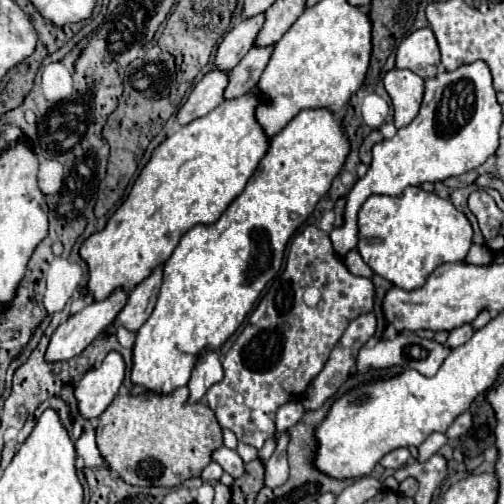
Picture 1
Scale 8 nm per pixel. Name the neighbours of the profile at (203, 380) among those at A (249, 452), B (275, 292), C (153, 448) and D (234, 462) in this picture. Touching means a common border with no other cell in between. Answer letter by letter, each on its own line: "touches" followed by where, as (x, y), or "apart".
A: apart
B: touches (220, 380)
C: touches (188, 397)
D: apart

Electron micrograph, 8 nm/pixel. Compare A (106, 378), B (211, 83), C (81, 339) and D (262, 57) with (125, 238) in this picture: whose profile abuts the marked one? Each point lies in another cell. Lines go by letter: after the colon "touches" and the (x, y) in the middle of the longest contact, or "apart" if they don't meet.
A: apart
B: touches (204, 114)
C: touches (111, 292)
D: touches (240, 94)

